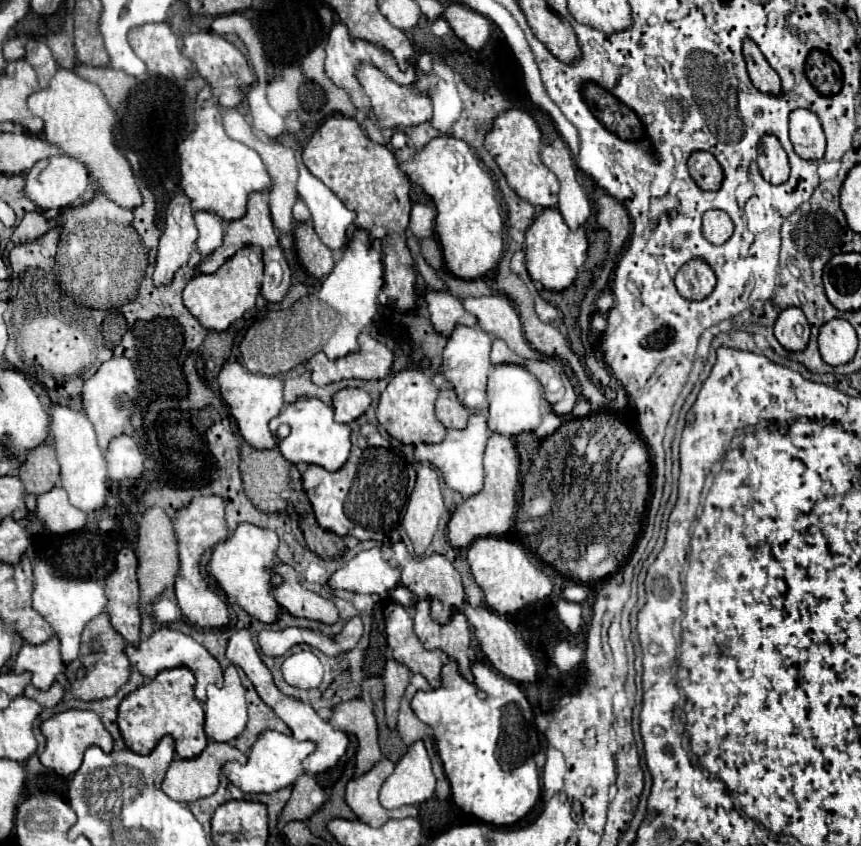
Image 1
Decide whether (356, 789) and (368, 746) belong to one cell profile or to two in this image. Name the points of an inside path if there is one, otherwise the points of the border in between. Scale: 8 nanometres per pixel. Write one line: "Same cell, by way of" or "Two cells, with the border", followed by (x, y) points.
Two cells, with the border (357, 776), (366, 774), (379, 760), (382, 760), (382, 757)

